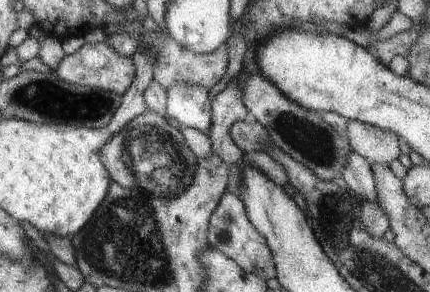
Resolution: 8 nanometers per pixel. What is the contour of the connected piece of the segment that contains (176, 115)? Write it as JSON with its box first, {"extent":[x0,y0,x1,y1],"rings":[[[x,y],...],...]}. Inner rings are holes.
{"extent":[167,83,212,134],"rings":[[[190,83],[168,87],[167,117],[179,127],[190,127],[207,134],[212,125],[212,104],[208,92],[206,87]]]}

